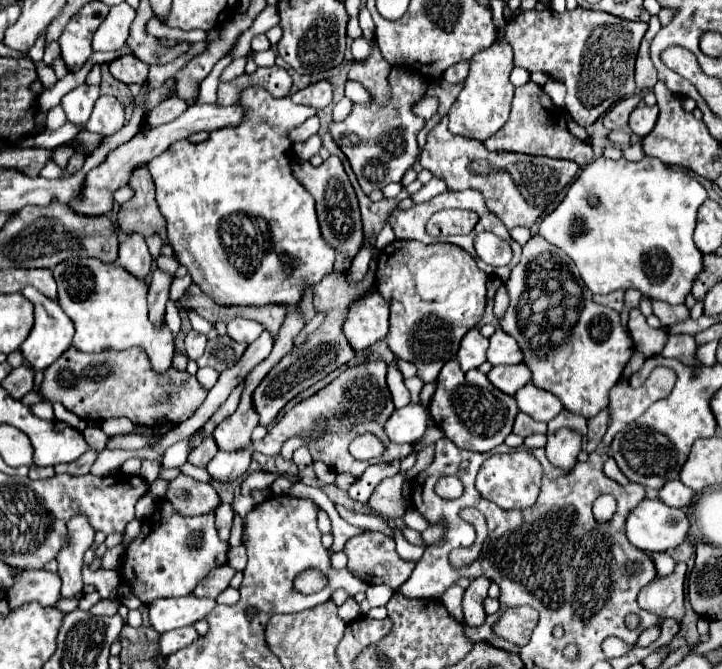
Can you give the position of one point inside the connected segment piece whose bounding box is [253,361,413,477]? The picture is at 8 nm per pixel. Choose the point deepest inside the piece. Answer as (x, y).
(358, 401)

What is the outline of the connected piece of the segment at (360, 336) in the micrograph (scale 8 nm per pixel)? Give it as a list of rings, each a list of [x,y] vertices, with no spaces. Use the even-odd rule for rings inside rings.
[[[379,291],[357,299],[343,325],[343,333],[353,345],[353,349],[367,349],[379,339],[385,339],[389,327],[389,303],[381,297]]]

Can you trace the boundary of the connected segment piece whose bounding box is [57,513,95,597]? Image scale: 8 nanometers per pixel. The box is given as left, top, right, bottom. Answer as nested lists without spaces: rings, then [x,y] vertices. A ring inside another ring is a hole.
[[[77,513],[67,521],[67,543],[61,547],[57,555],[59,563],[59,577],[63,581],[61,597],[73,597],[81,593],[83,581],[81,581],[81,567],[83,567],[83,555],[93,545],[95,531],[91,529],[85,515]]]

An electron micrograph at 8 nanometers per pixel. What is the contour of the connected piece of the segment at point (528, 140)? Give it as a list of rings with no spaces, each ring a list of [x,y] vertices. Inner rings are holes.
[[[533,81],[515,89],[515,97],[511,103],[511,115],[507,123],[485,141],[485,147],[491,151],[517,151],[517,153],[527,153],[527,155],[569,159],[581,167],[593,161],[593,149],[569,133],[565,109],[557,105],[553,107],[543,87],[535,85]]]

